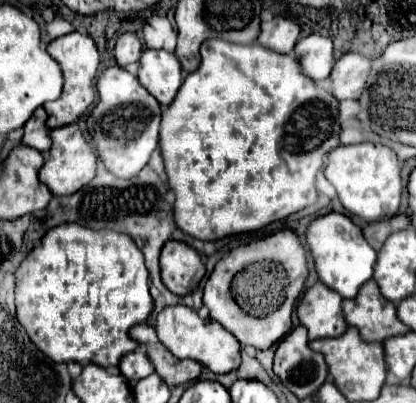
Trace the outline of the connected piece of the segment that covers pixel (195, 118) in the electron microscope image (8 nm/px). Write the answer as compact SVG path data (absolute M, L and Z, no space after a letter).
M208 39L200 47L200 67L184 79L176 99L162 113L160 153L168 187L174 191L174 221L180 231L202 241L258 231L316 201L314 177L330 149L338 147L338 101L300 73L292 55L274 53L258 43L236 45Z

